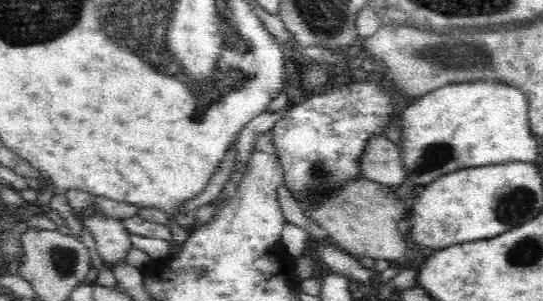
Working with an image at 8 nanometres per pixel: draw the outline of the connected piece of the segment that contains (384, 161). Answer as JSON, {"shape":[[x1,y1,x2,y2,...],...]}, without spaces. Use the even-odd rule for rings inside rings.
{"shape":[[373,135,369,139,359,168,363,177,390,188,399,187,407,181,399,146,384,135]]}

